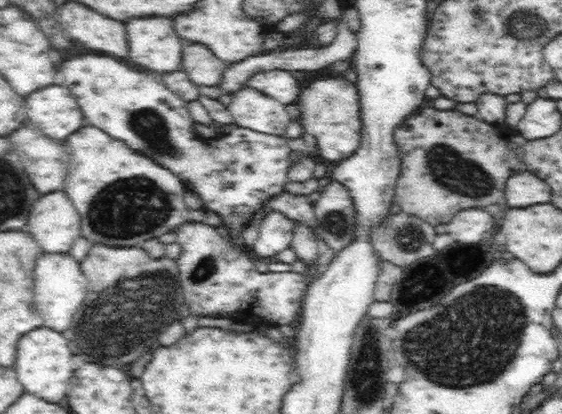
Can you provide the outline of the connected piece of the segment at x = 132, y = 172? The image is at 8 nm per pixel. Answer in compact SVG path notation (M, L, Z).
M85 125L65 139L69 169L64 181L67 196L80 215L80 230L91 243L137 247L145 240L175 231L180 223L199 221L221 225L215 212L195 211L185 204L181 178L153 158L109 139L105 131Z

